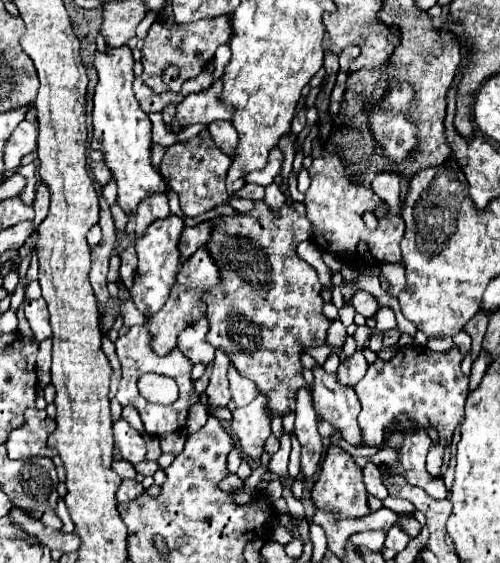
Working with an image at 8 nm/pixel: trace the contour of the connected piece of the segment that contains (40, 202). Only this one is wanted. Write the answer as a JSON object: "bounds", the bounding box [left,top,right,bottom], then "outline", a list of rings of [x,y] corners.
{"bounds":[33,181,49,230],"outline":[[[41,181],[41,185],[37,187],[37,197],[35,197],[33,209],[35,209],[35,219],[33,219],[33,223],[35,223],[34,230],[36,230],[39,223],[47,217],[47,211],[49,211],[49,193],[47,193],[47,185],[43,185],[43,181]]]}

